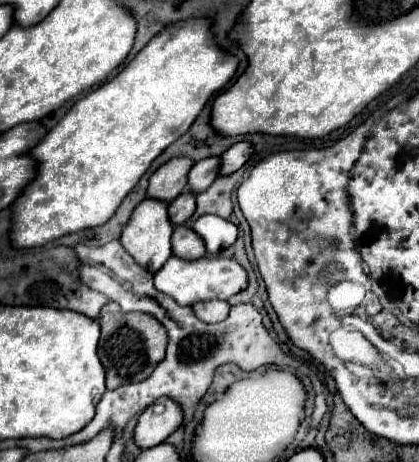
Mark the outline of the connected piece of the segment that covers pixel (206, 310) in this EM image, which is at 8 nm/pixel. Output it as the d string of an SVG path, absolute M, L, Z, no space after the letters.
M219 299L197 301L191 307L193 307L195 315L205 323L219 323L221 319L225 319L229 315L229 309L231 309L231 305L227 301L219 301Z

